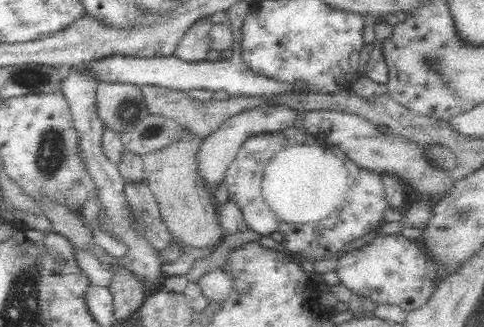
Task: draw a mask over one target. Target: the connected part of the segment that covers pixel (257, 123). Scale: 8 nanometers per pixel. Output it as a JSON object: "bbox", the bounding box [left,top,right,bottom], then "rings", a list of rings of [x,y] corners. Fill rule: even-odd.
{"bbox":[197,102,303,195],"rings":[[[261,102],[255,107],[240,111],[233,117],[229,117],[217,131],[211,133],[209,137],[204,138],[199,153],[197,153],[197,162],[199,162],[199,173],[203,182],[207,185],[209,193],[212,195],[217,184],[223,181],[226,169],[237,155],[241,144],[252,135],[258,133],[281,131],[288,128],[296,128],[303,112],[297,108],[291,108],[287,104],[279,102]]]}

